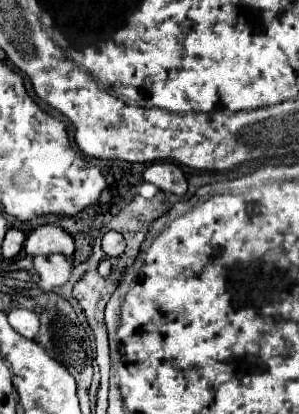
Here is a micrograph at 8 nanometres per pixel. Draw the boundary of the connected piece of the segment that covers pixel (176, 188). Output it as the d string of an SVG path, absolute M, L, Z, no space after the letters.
M152 163L144 171L144 181L154 183L158 189L174 195L184 195L188 189L186 173L182 175L182 167L176 163Z

